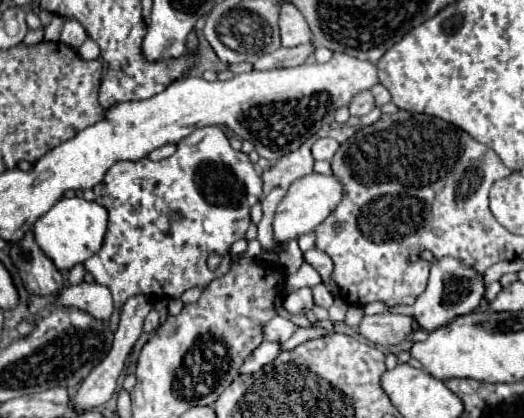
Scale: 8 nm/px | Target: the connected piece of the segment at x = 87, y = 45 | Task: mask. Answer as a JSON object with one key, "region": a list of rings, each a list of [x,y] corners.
{"region":[[[86,40],[80,48],[78,48],[78,54],[84,58],[84,60],[96,60],[100,56],[100,48],[94,40]]]}

